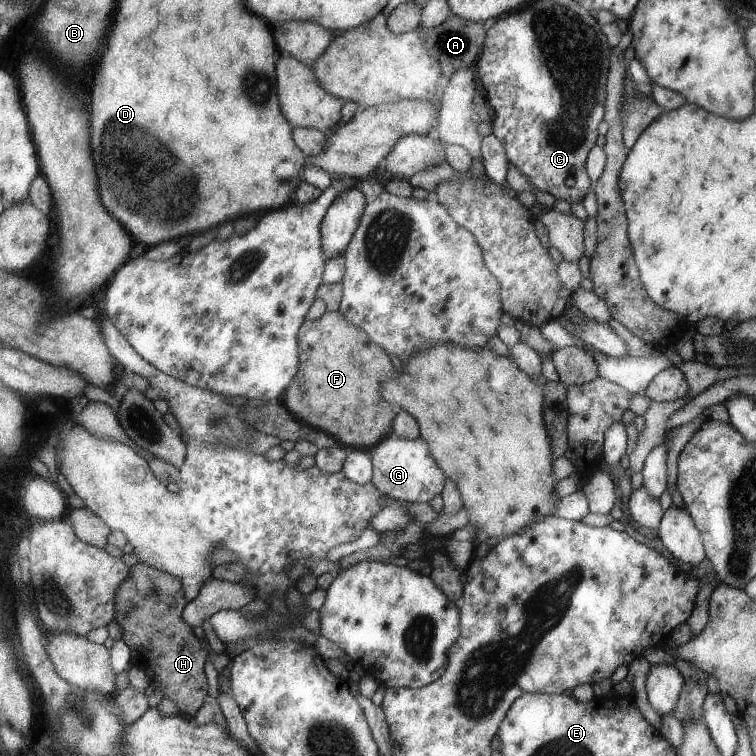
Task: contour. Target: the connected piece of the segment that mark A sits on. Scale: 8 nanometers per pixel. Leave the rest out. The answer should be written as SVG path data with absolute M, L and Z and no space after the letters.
M451 14L438 27L422 27L421 38L425 41L429 56L441 65L441 76L449 80L460 68L472 66L481 56L487 36L482 22L468 20Z

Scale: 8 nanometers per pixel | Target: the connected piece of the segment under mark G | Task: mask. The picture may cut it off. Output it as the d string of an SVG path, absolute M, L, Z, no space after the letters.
M388 436L371 449L373 486L382 494L404 503L429 503L444 491L446 476L428 454L424 440Z

